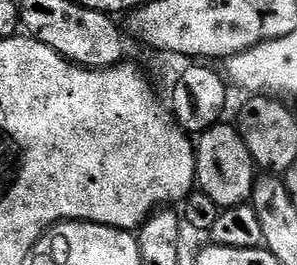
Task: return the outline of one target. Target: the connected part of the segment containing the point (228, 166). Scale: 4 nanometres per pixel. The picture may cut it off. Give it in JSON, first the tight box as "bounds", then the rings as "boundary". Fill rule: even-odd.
{"bounds":[196,122,256,209],"boundary":[[[219,122],[196,139],[196,187],[220,209],[238,207],[253,196],[256,182],[256,168],[248,153],[248,145],[240,137],[237,126]]]}

